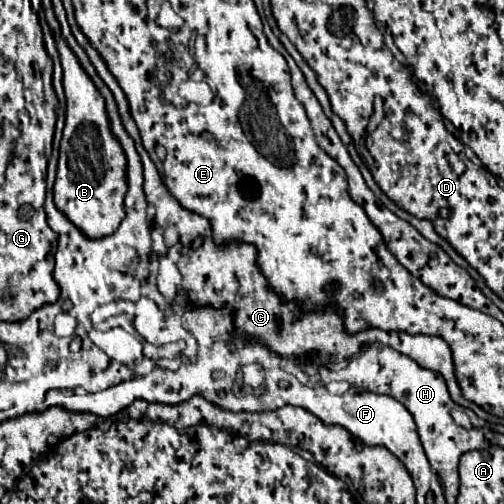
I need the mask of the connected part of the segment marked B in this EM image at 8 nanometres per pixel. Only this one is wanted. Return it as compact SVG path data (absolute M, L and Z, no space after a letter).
M56 33L54 37L62 61L62 83L66 93L66 125L60 143L54 203L88 239L102 239L112 235L124 219L124 195L128 189L126 155L110 131L102 95L80 67L76 55L62 35Z

